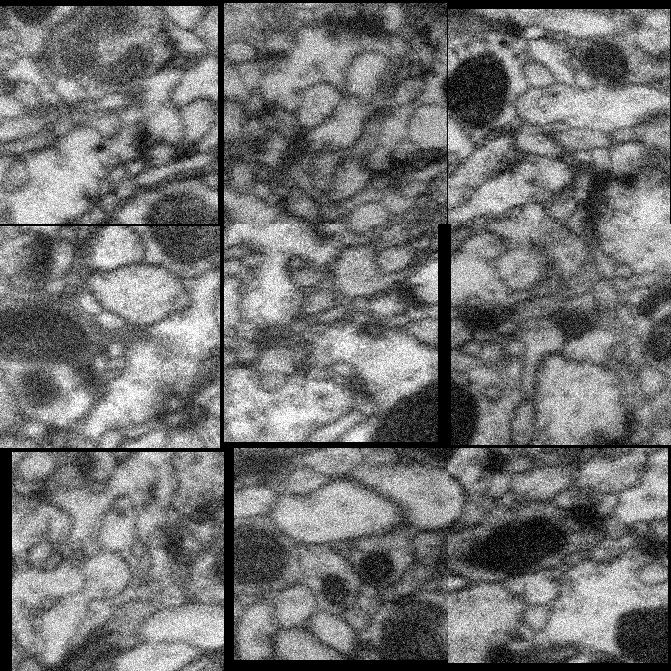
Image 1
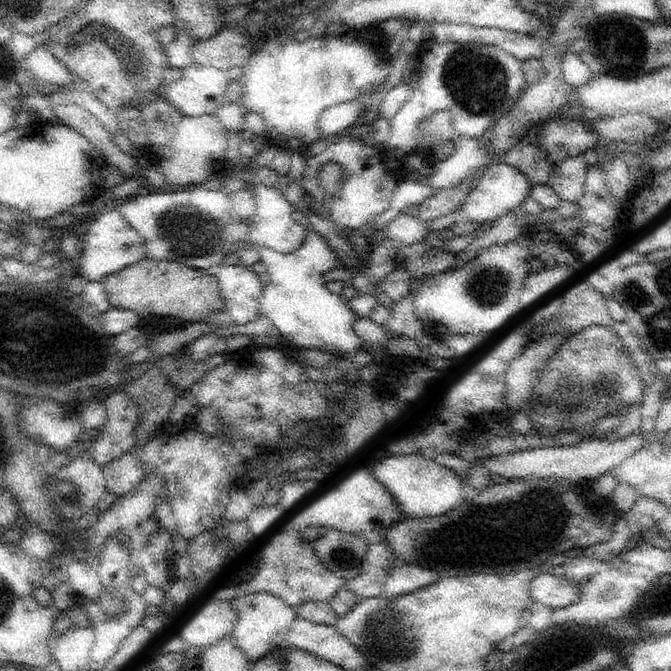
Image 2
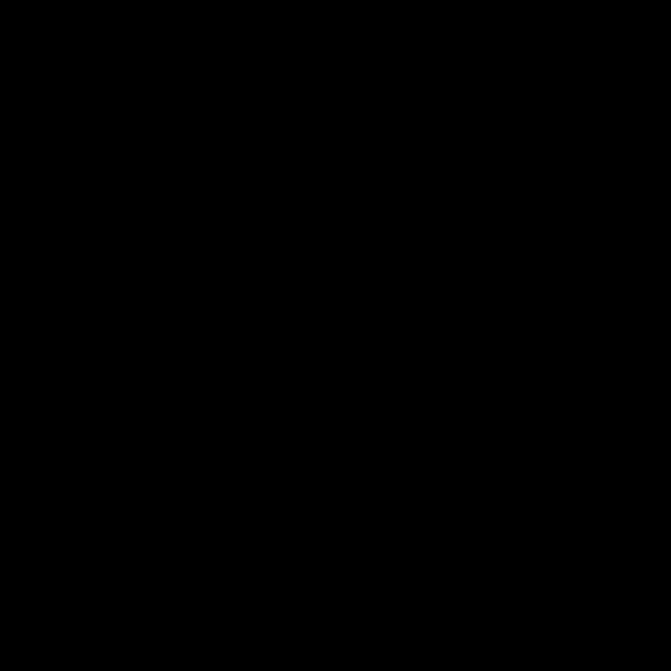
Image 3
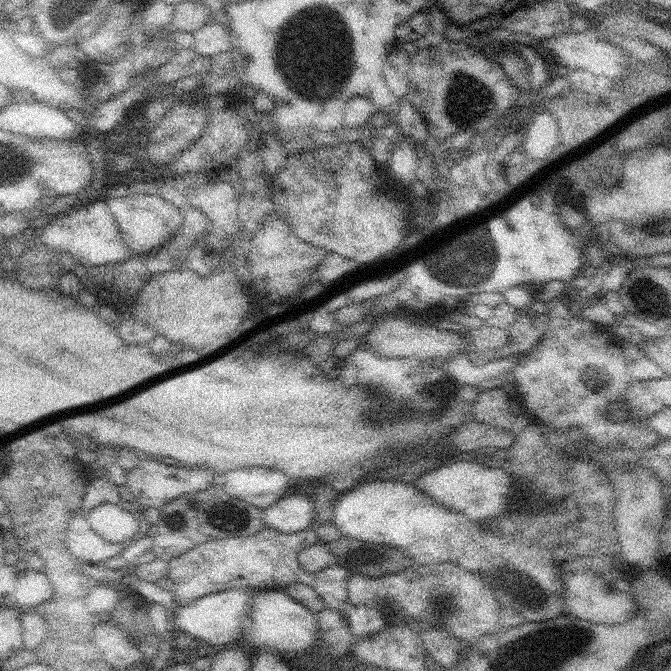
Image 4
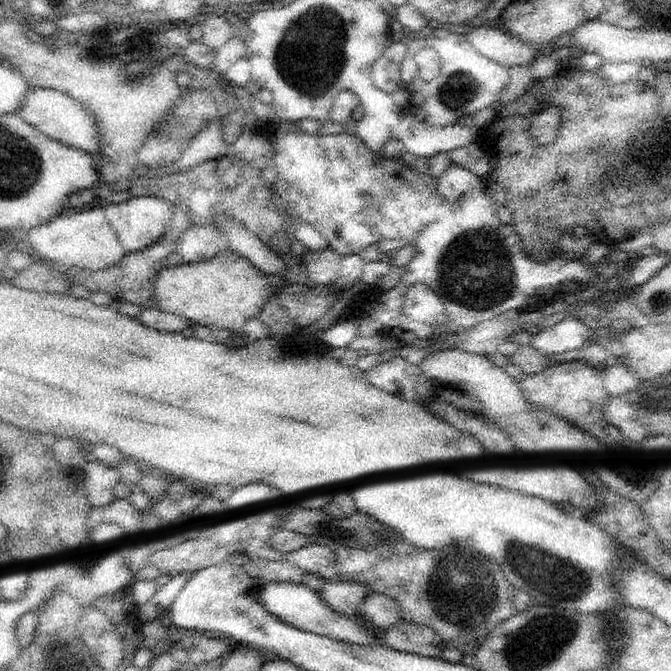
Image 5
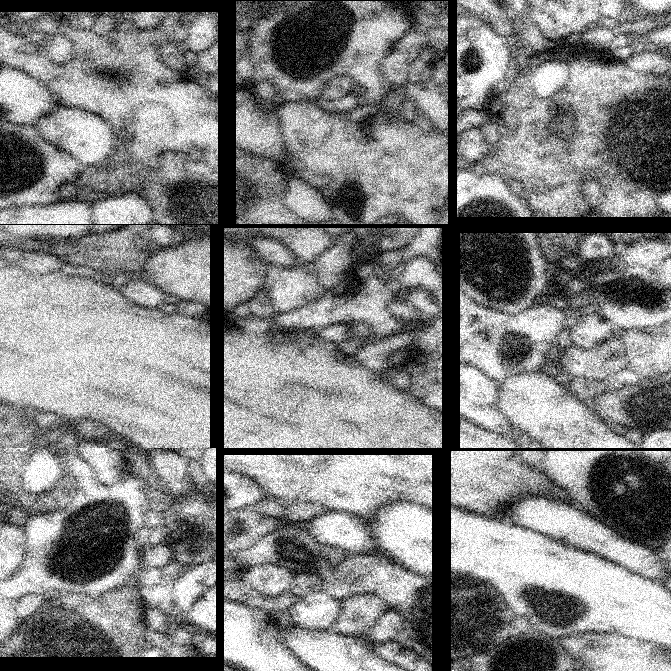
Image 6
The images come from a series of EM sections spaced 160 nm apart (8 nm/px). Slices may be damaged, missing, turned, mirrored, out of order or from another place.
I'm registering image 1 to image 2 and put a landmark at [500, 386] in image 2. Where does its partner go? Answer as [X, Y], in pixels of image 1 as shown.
[515, 398]

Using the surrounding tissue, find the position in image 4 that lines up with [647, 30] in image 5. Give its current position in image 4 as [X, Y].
[643, 46]

